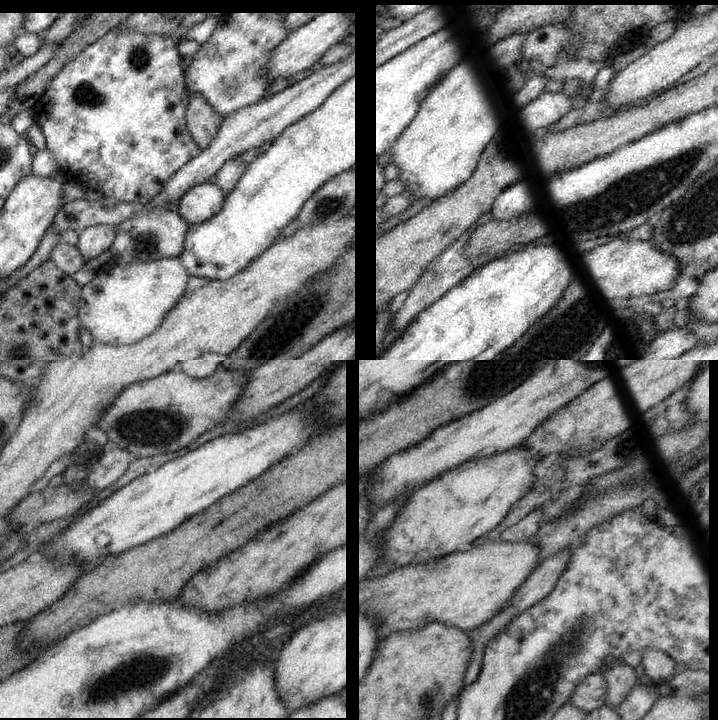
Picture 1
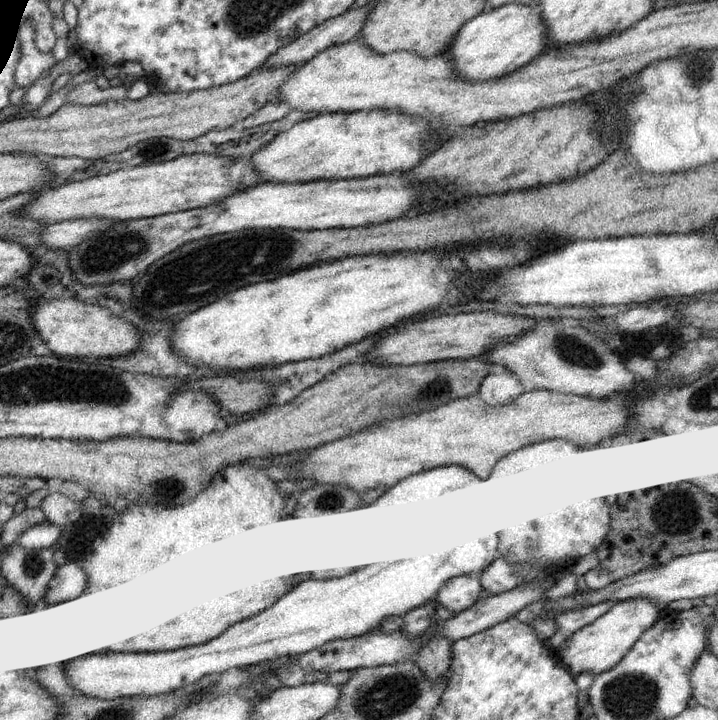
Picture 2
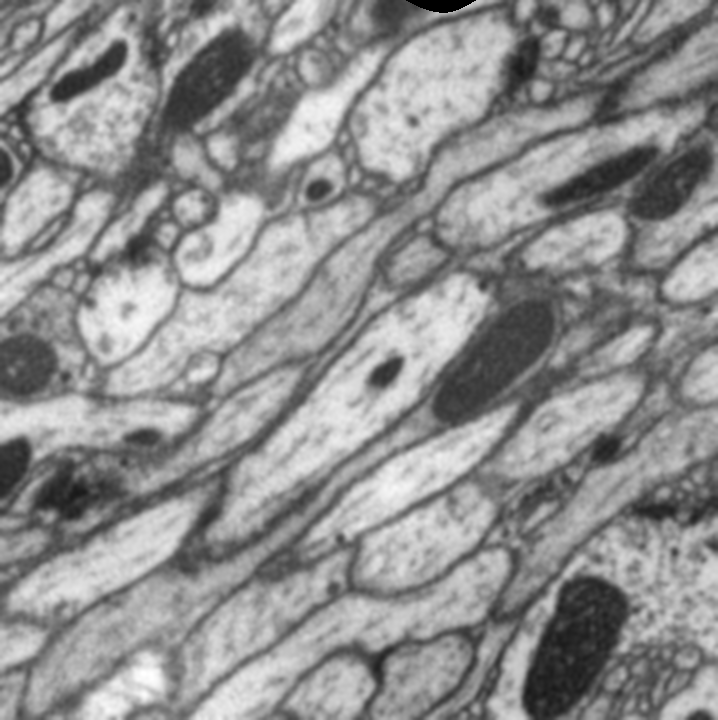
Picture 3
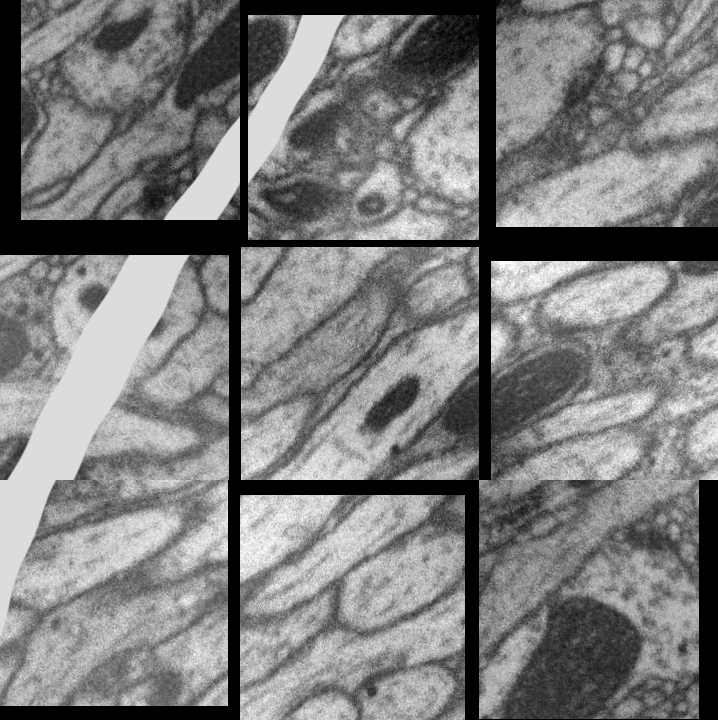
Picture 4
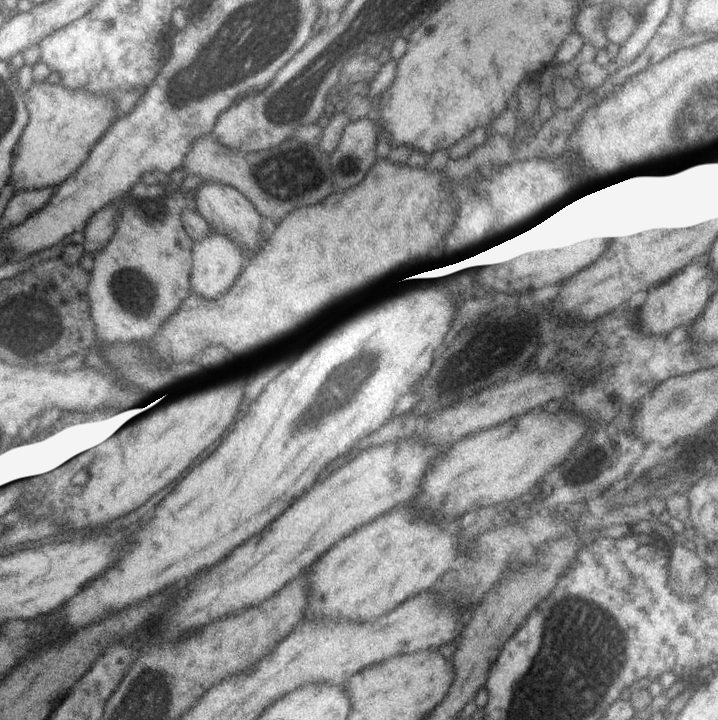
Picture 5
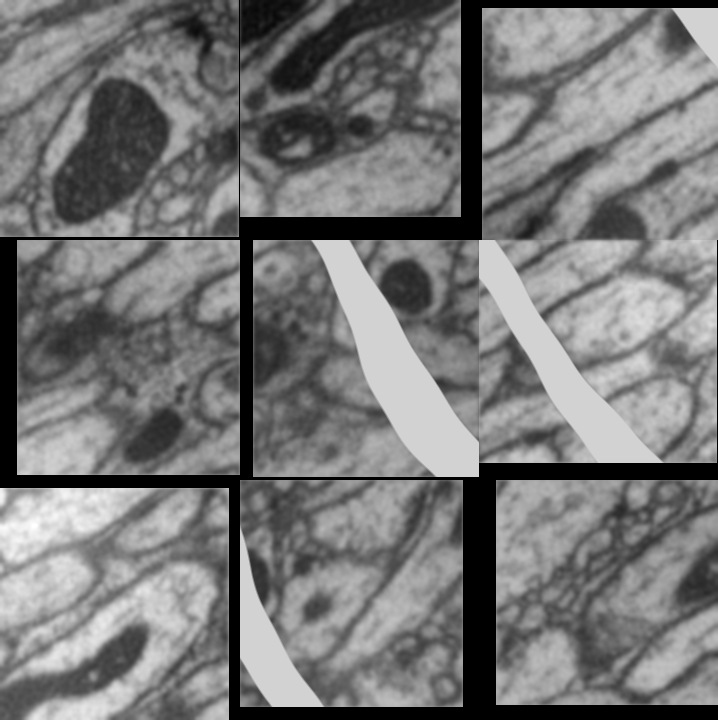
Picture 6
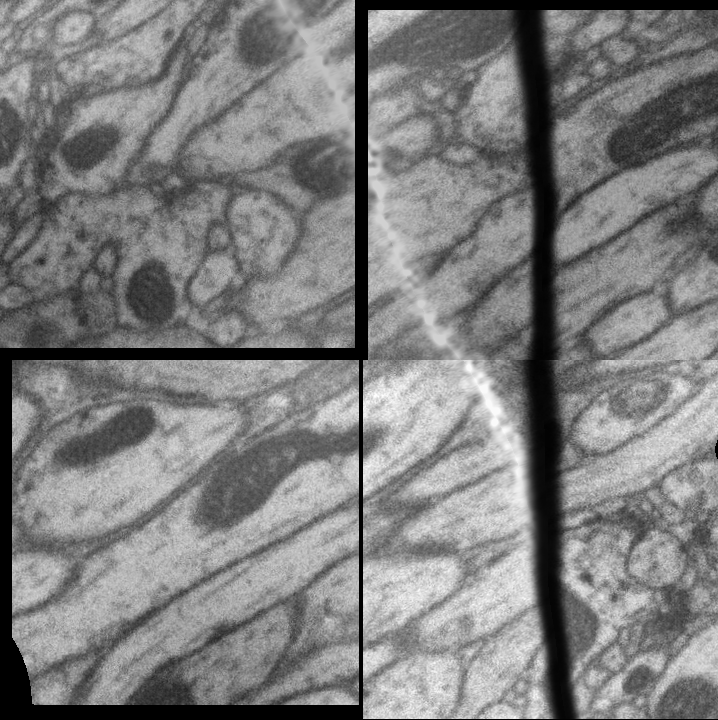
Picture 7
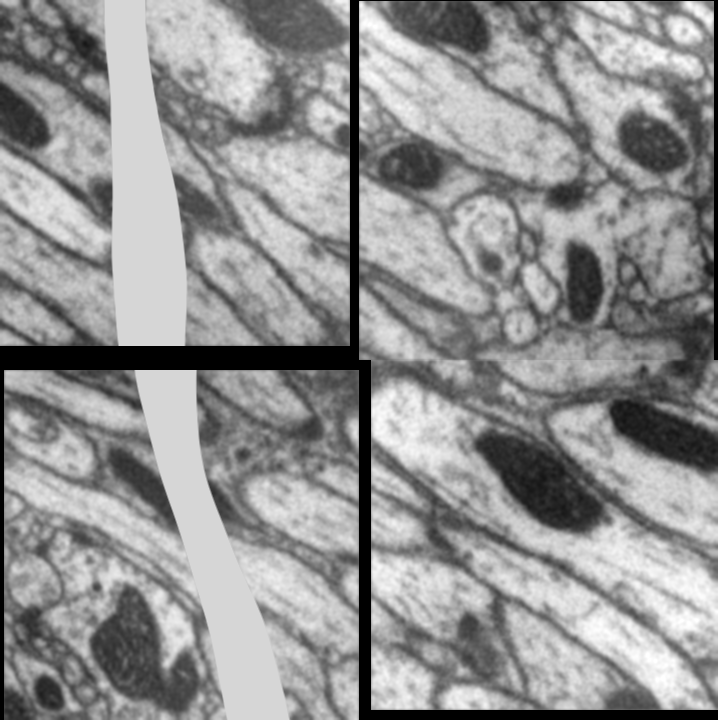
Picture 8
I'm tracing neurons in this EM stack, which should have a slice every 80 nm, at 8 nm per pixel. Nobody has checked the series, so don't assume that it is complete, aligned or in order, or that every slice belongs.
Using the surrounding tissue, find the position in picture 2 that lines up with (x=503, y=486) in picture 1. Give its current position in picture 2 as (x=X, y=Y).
(x=272, y=156)

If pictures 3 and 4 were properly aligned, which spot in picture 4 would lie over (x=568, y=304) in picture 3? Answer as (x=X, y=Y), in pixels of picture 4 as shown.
(x=605, y=349)

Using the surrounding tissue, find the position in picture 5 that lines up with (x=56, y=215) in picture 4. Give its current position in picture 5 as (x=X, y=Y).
(x=48, y=223)

